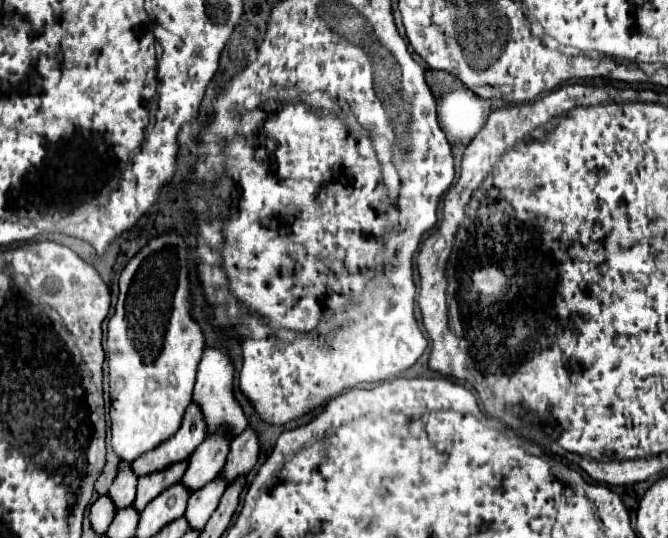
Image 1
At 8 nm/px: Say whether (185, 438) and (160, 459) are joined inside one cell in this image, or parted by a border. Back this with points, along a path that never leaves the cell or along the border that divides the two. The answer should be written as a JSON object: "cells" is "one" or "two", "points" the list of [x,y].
{"cells":"one","points":[[161,454]]}

